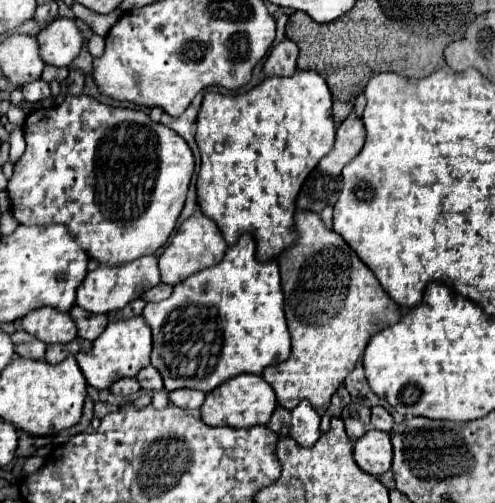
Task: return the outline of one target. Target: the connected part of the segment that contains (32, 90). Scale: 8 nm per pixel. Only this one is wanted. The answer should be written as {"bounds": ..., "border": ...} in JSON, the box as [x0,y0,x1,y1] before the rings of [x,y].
{"bounds":[21,80,51,102],"border":[[[35,80],[35,82],[27,84],[27,86],[23,86],[21,90],[23,90],[23,96],[25,96],[27,102],[41,102],[41,100],[51,96],[49,84],[43,82],[43,80]]]}

